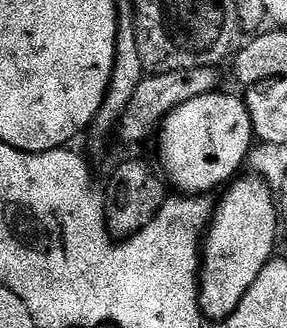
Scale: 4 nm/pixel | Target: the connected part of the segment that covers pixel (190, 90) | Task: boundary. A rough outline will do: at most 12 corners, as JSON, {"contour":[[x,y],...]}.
{"contour":[[215,64],[146,75],[119,121],[136,145],[170,111],[221,88]]}

